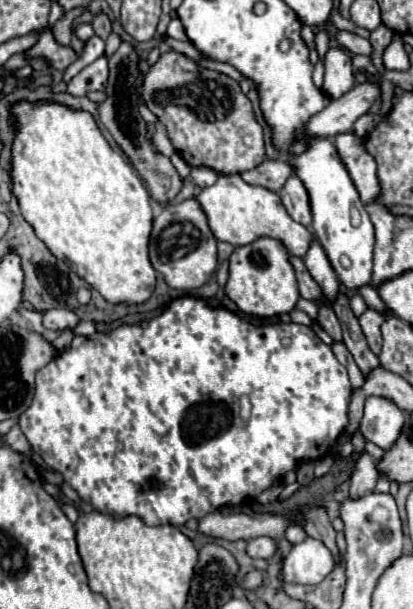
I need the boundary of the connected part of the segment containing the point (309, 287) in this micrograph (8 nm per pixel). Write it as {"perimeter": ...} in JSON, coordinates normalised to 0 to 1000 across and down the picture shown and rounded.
{"perimeter":[[[705,422],[705,435],[719,448],[719,461],[724,461],[724,481],[734,491],[753,491],[753,494],[777,494],[782,491],[782,478],[777,471],[763,465],[763,458],[748,452],[738,432],[724,422]]]}

